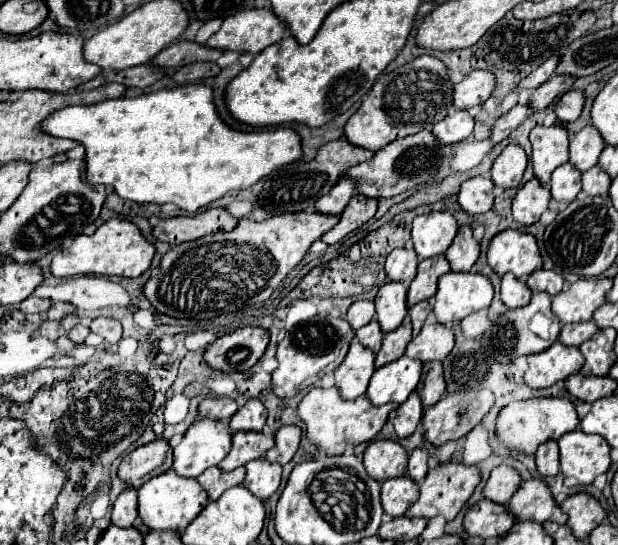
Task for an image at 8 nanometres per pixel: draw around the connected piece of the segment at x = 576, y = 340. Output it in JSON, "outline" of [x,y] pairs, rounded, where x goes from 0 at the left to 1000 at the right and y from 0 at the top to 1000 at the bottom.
{"outline":[[[953,587],[953,591],[937,591],[927,598],[911,598],[905,613],[905,628],[914,635],[940,635],[947,624],[953,624],[969,602]]]}

